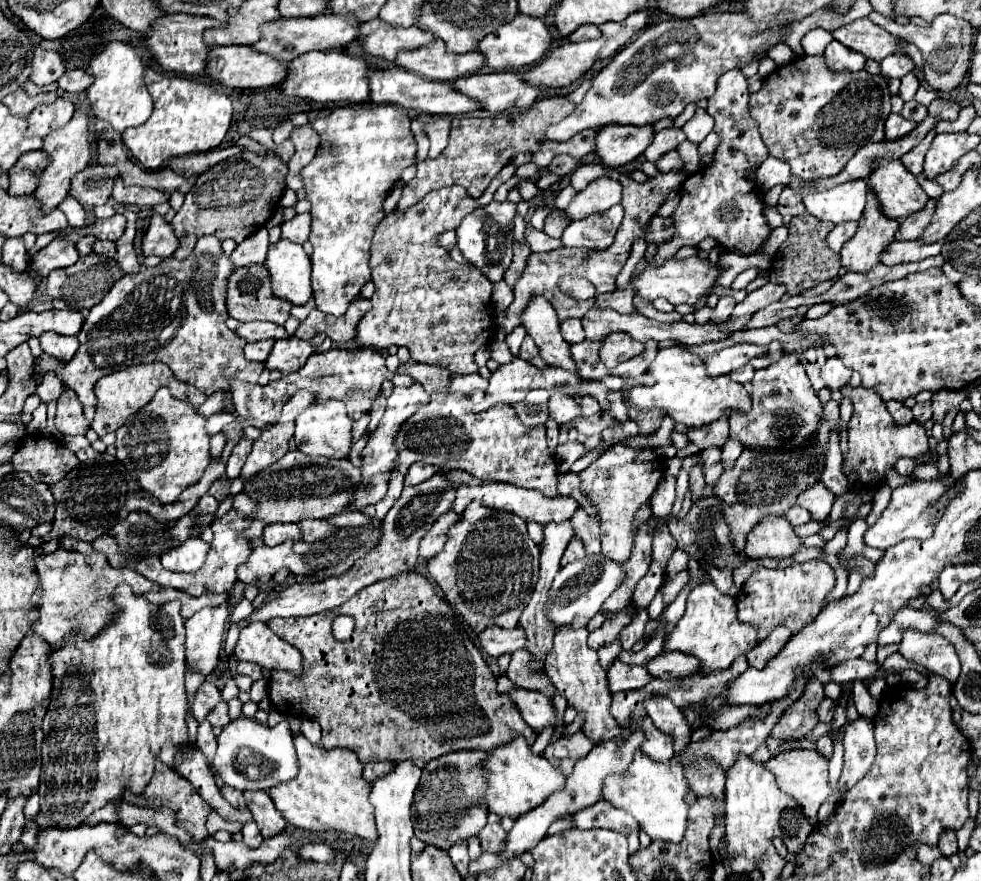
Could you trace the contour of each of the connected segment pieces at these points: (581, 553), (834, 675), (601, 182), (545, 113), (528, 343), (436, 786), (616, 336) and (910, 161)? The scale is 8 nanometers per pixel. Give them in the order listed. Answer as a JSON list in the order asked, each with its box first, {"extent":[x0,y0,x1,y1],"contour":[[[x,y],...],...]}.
[{"extent":[561,539,585,567],"contour":[[[571,539],[569,547],[567,547],[565,553],[563,553],[561,565],[565,567],[567,563],[571,563],[571,561],[575,561],[575,559],[581,559],[581,557],[585,557],[585,549],[581,547],[581,541],[579,541],[579,539]]]},{"extent":[831,657,877,685],"contour":[[[857,657],[857,659],[847,659],[847,661],[841,661],[837,663],[835,667],[831,667],[831,679],[839,685],[843,683],[851,683],[855,679],[859,681],[869,681],[875,677],[877,673],[877,663],[869,663],[865,661],[863,657]]]},{"extent":[565,177,621,221],"contour":[[[599,177],[587,185],[587,189],[579,191],[571,205],[565,209],[571,221],[585,219],[593,213],[603,213],[609,207],[621,203],[621,183],[609,177]]]},{"extent":[397,97,575,213],"contour":[[[545,97],[533,103],[529,111],[509,111],[497,117],[475,117],[475,115],[461,115],[453,117],[449,145],[441,153],[439,159],[427,159],[417,163],[417,175],[409,183],[405,183],[401,199],[397,203],[397,211],[405,213],[409,207],[417,205],[429,191],[461,185],[467,189],[469,197],[479,197],[491,179],[513,159],[517,153],[535,153],[547,141],[545,127],[559,123],[575,109],[567,97]]]},{"extent":[519,337,539,361],"contour":[[[525,337],[523,345],[521,345],[521,351],[519,351],[519,357],[525,359],[525,361],[529,361],[529,359],[533,359],[533,357],[537,357],[537,355],[539,355],[539,349],[537,349],[535,341],[533,341],[531,337]]]},{"extent":[411,749,489,849],"contour":[[[483,749],[457,751],[429,761],[423,767],[421,783],[415,791],[415,801],[411,807],[417,839],[441,849],[449,849],[453,843],[465,841],[485,827],[487,803],[483,797],[487,791],[487,775],[479,761],[483,761],[487,755],[489,753]]]},{"extent":[599,333,645,369],"contour":[[[611,333],[603,339],[603,347],[599,351],[601,361],[607,369],[613,369],[617,363],[633,359],[645,351],[645,345],[629,337],[627,333]]]},{"extent":[901,129,937,175],"contour":[[[931,129],[931,131],[927,133],[927,137],[925,137],[917,147],[913,147],[909,153],[905,153],[905,155],[901,157],[901,163],[903,163],[913,175],[919,175],[919,173],[923,171],[923,159],[925,159],[927,149],[931,147],[931,141],[933,141],[935,135],[937,135],[937,131]]]}]

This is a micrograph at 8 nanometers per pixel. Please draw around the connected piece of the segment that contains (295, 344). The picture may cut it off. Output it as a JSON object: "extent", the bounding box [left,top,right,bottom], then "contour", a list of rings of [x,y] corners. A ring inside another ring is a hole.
{"extent":[265,335,325,375],"contour":[[[317,335],[313,339],[313,349],[311,349],[311,341],[301,341],[297,337],[289,337],[285,341],[283,339],[275,341],[275,347],[273,347],[265,367],[269,371],[277,369],[283,375],[299,371],[305,365],[305,361],[309,359],[309,355],[315,353],[323,341],[325,341],[325,335]]]}

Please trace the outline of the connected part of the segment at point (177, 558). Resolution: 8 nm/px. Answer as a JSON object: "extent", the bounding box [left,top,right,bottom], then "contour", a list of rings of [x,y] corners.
{"extent":[161,539,209,573],"contour":[[[187,539],[179,547],[173,547],[161,555],[161,563],[169,571],[179,573],[193,573],[201,569],[201,563],[205,561],[205,555],[209,551],[209,545],[201,539]]]}

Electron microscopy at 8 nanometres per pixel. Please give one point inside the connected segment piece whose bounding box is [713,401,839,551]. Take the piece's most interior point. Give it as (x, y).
(762, 483)

